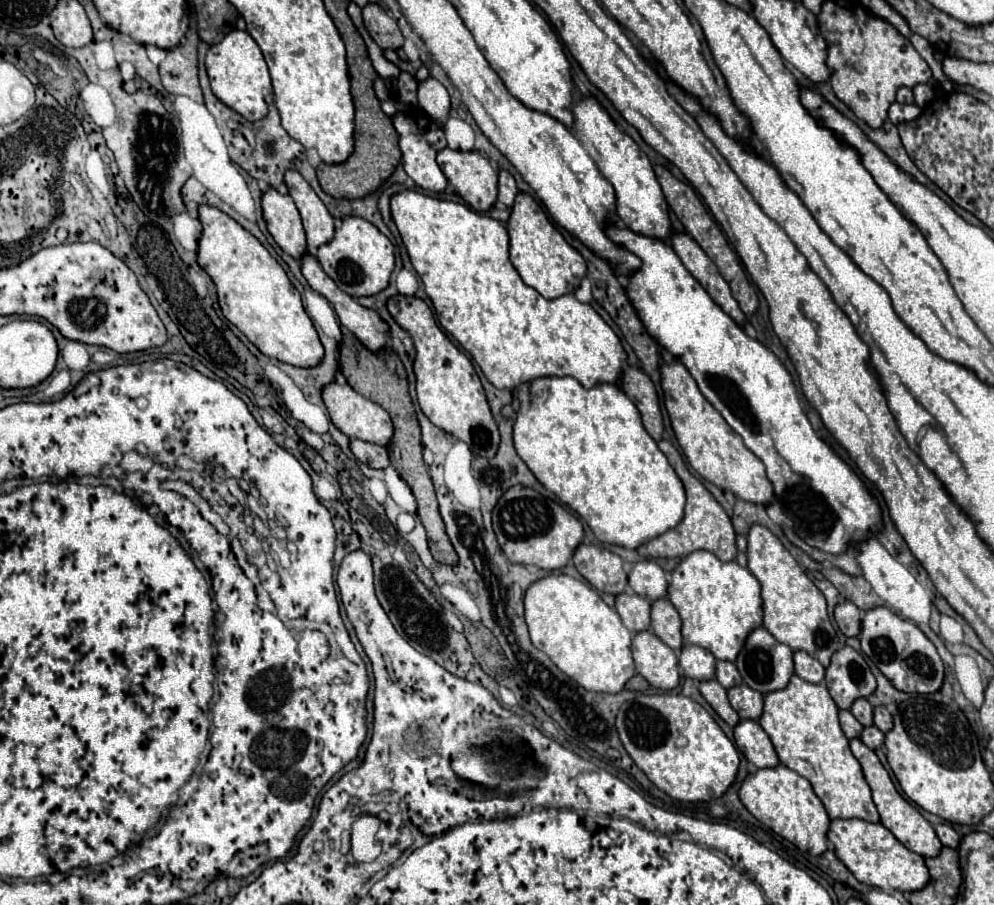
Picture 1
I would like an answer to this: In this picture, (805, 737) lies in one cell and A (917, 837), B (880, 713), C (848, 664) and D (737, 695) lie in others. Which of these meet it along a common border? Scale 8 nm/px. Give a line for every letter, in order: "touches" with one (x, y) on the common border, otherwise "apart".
A: touches (865, 780)
B: apart
C: touches (830, 695)
D: touches (762, 707)

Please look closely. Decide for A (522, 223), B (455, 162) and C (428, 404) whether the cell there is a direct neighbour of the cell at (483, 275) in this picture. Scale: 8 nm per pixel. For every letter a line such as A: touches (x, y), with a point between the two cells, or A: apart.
A: touches (520, 275)
B: touches (474, 209)
C: touches (437, 321)

